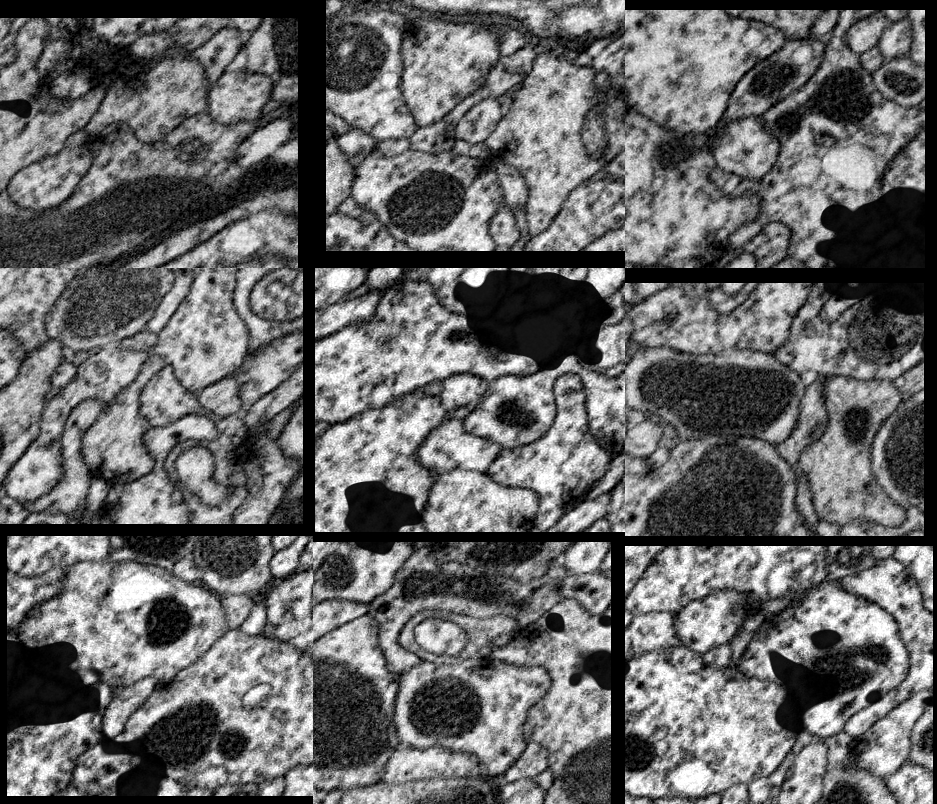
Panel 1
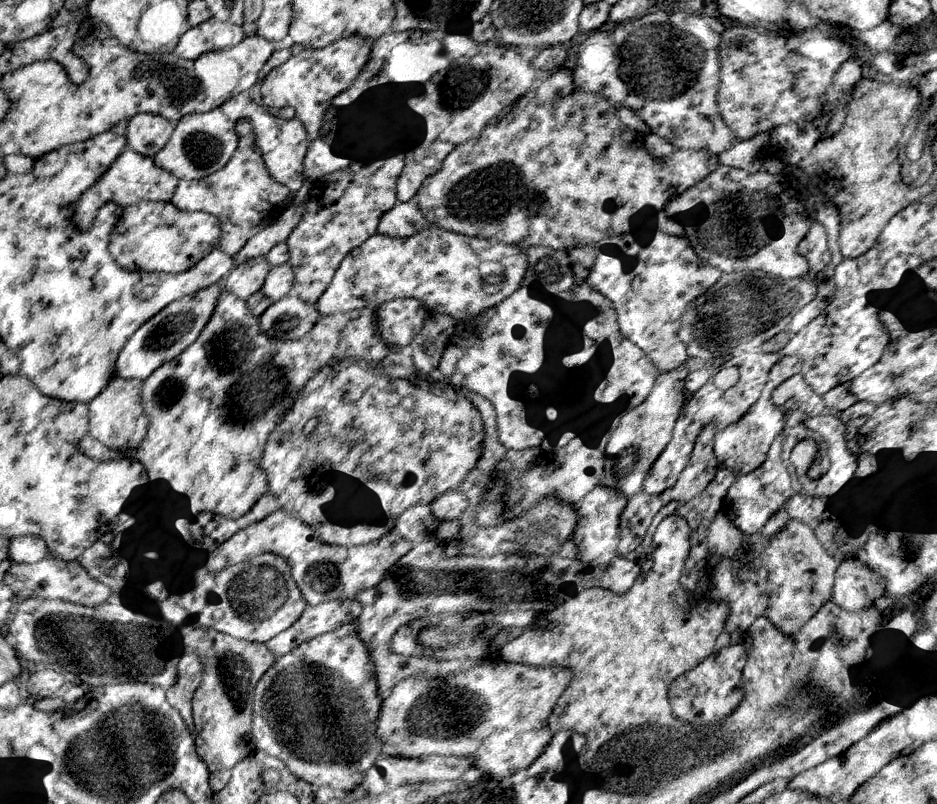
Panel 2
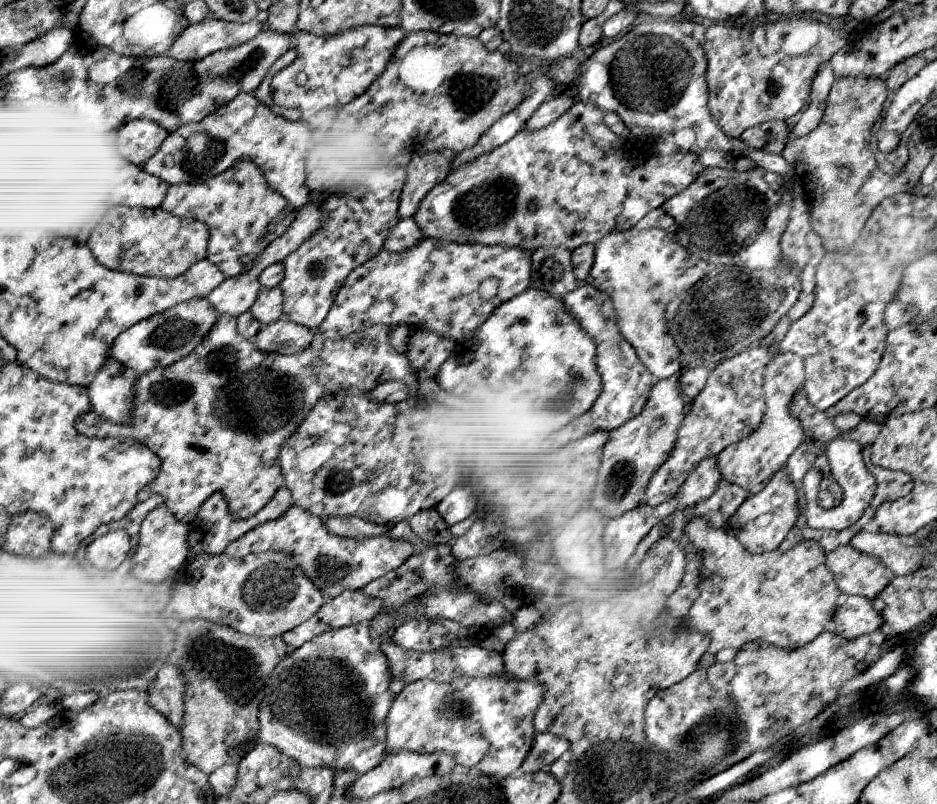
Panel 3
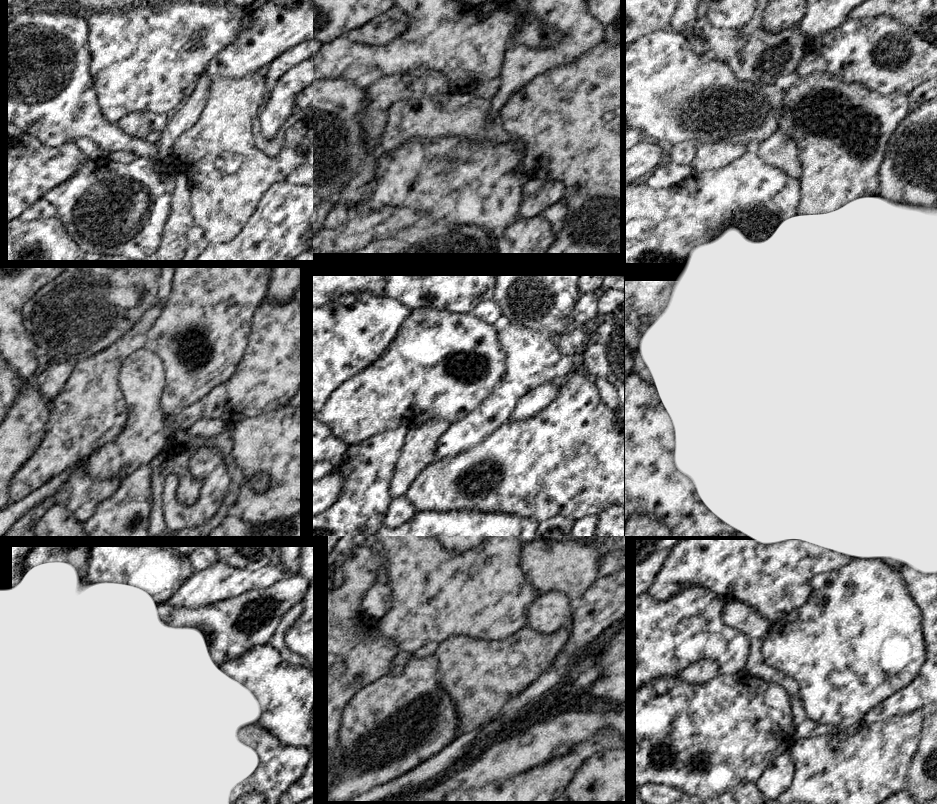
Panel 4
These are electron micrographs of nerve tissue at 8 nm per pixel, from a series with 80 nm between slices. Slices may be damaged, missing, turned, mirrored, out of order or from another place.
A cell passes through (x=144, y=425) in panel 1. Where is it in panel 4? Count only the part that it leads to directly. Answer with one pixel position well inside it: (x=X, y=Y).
(x=144, y=377)

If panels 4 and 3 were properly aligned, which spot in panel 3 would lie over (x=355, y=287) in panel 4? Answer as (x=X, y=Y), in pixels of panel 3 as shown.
(x=357, y=11)

